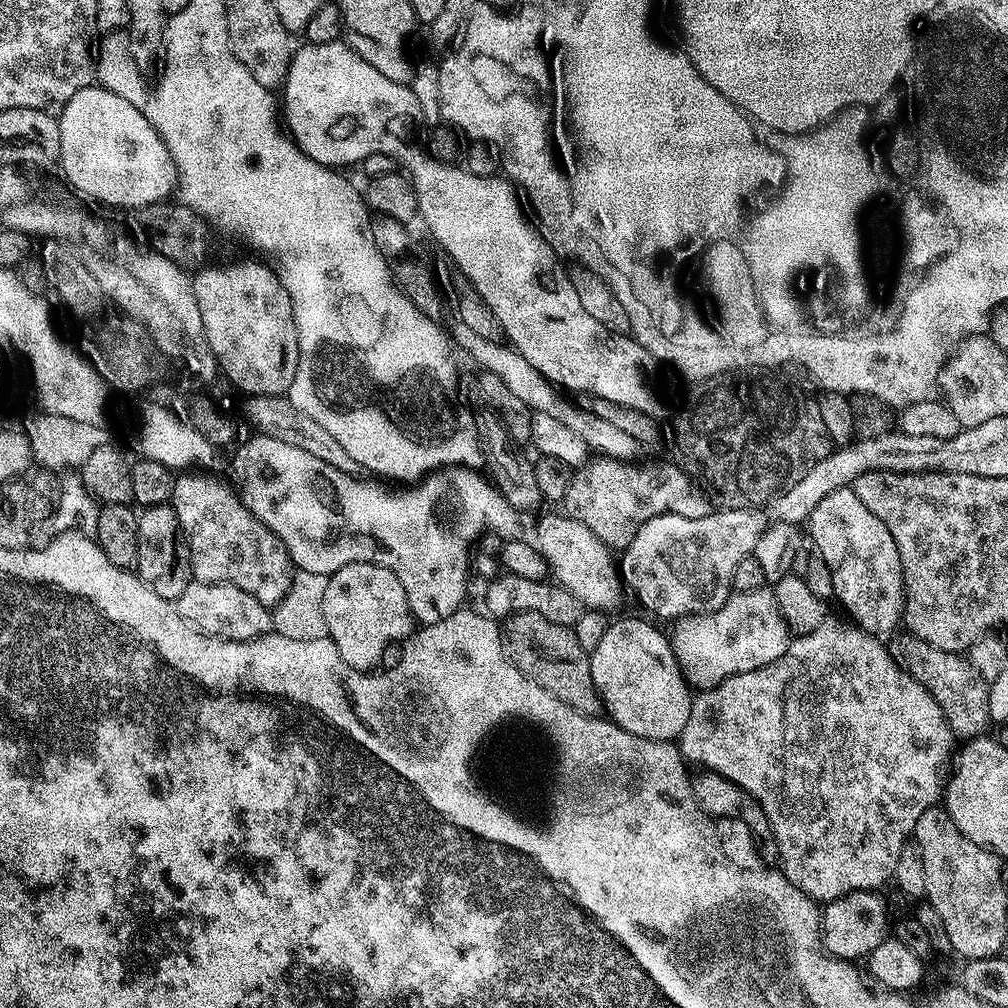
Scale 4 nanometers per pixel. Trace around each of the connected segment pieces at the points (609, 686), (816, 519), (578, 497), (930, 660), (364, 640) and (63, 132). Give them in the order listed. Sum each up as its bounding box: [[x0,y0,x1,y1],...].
[[586,616,693,741],[806,487,904,637],[562,460,714,550],[886,630,991,738],[322,562,414,670],[58,84,177,210]]

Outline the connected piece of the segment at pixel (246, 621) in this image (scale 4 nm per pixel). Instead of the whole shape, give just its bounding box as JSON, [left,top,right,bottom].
[175,579,273,640]

